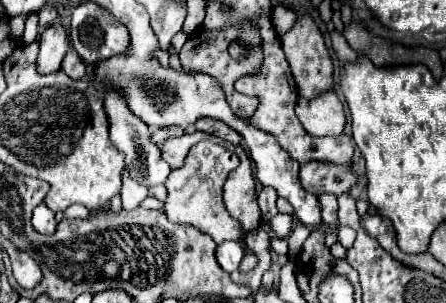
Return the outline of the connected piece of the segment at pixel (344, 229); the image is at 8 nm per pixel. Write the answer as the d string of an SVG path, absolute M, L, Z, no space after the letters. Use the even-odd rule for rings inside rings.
M341 226L341 228L337 230L337 238L339 238L339 242L349 250L349 248L353 246L353 242L355 242L355 232L353 232L349 226Z

